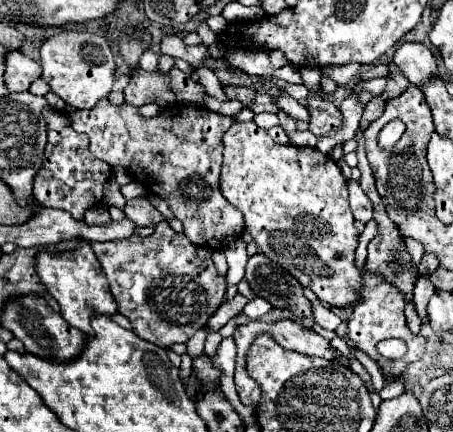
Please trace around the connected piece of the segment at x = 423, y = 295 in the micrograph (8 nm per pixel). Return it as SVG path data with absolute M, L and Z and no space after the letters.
M420 276L417 279L414 291L413 291L413 300L415 303L416 311L422 321L426 323L429 321L428 313L426 310L429 299L435 292L434 285L430 281L429 277Z

